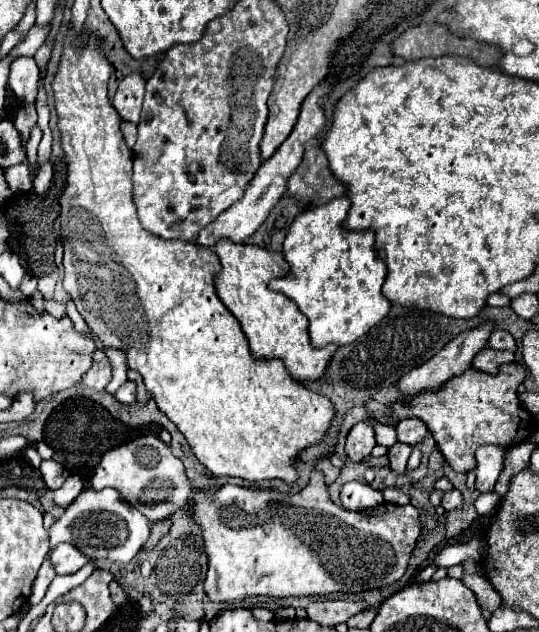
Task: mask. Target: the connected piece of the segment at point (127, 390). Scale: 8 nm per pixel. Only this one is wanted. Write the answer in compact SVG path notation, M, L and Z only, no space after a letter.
M125 382L119 390L117 390L117 394L115 394L115 398L119 400L119 402L123 402L123 404L135 404L137 402L137 388L135 388L135 382Z

